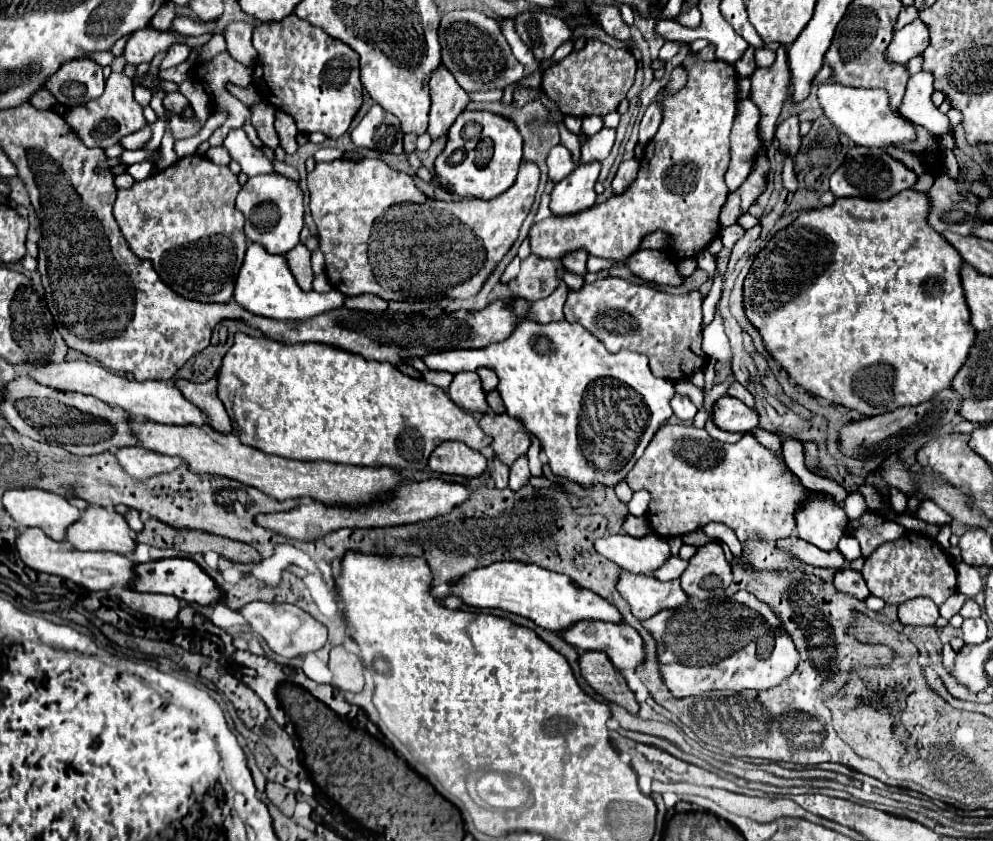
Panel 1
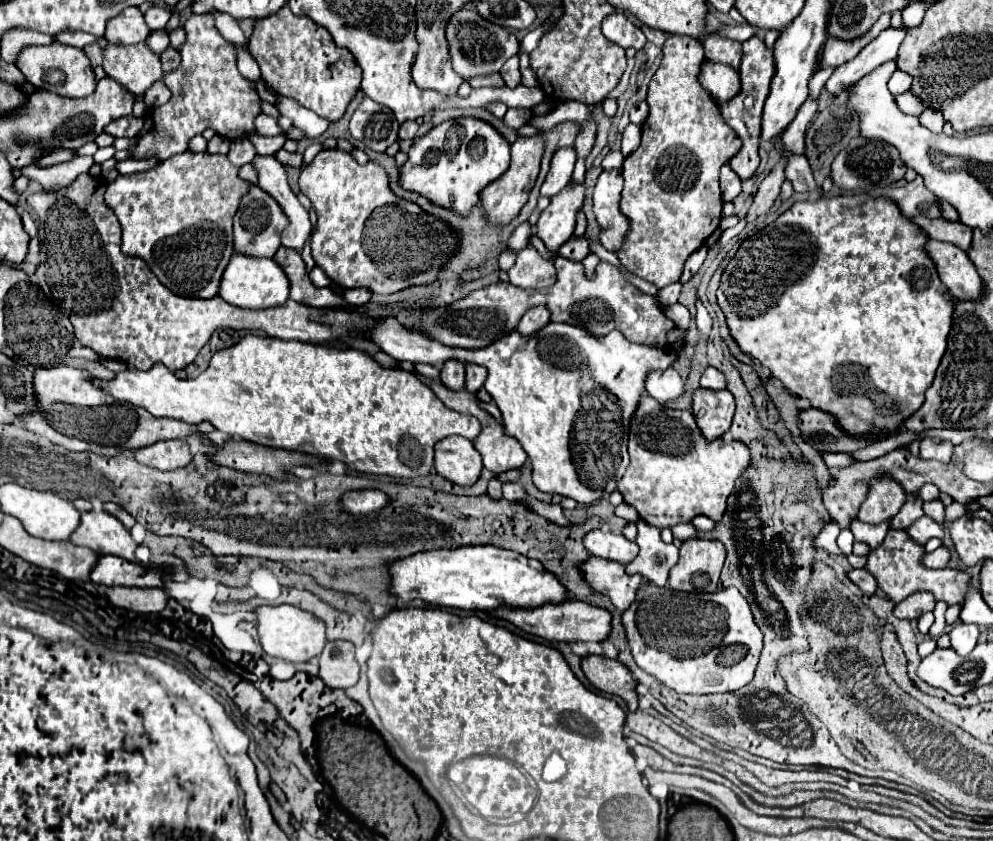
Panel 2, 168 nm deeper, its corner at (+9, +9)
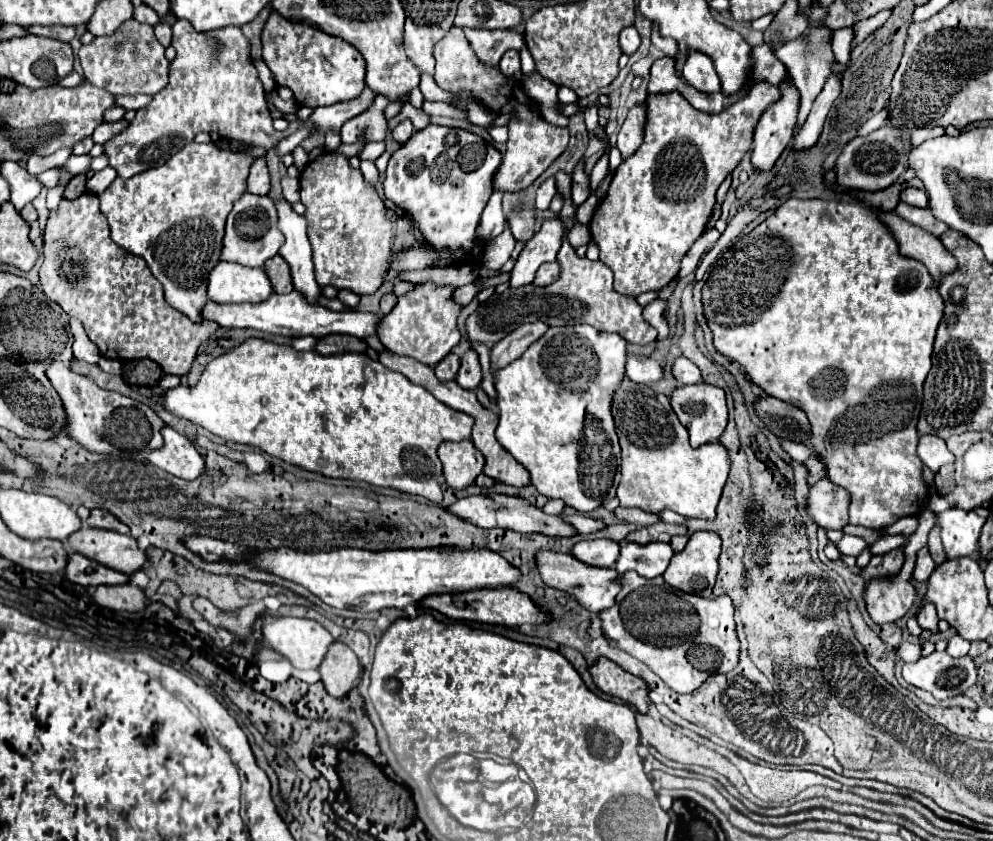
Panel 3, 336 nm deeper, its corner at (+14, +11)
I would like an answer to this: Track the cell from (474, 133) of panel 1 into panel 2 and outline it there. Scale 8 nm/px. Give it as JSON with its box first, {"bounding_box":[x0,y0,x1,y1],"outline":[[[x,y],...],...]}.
{"bounding_box":[401,120,509,214],"outline":[[[447,120],[411,146],[409,160],[401,166],[401,186],[439,206],[449,206],[465,214],[479,202],[479,192],[509,168],[509,150],[509,140],[485,120]]]}

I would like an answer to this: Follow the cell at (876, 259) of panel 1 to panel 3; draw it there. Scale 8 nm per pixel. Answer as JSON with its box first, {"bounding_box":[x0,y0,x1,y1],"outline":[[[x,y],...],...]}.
{"bounding_box":[702,198,944,530],"outline":[[[788,198],[760,226],[756,226],[750,234],[738,238],[712,264],[708,280],[702,288],[702,306],[704,306],[706,322],[714,336],[714,348],[726,358],[742,364],[750,380],[756,386],[760,386],[768,396],[780,398],[806,412],[810,426],[812,426],[812,436],[810,436],[812,452],[824,464],[826,478],[846,488],[852,496],[848,524],[878,530],[882,526],[890,526],[890,522],[896,522],[904,516],[916,516],[922,510],[926,510],[928,488],[922,478],[924,464],[916,454],[916,444],[918,444],[916,424],[918,424],[918,414],[922,408],[922,384],[930,370],[932,344],[934,344],[938,322],[942,318],[944,302],[926,266],[920,264],[918,260],[910,260],[910,258],[906,260],[904,256],[898,254],[898,244],[894,242],[892,234],[888,234],[888,228],[880,222],[876,212],[872,212],[860,202],[848,202],[840,198],[834,198],[834,200]]]}

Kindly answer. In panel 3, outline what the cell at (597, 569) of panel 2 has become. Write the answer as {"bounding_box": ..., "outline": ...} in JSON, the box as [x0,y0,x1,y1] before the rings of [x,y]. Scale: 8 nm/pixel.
{"bounding_box":[536,550,618,612],"outline":[[[538,550],[536,566],[538,566],[538,574],[546,586],[570,594],[582,608],[586,608],[590,612],[600,612],[614,604],[614,598],[618,594],[618,582],[616,582],[618,572],[612,568],[582,566],[582,562],[576,562],[574,556],[550,552],[550,550]]]}

